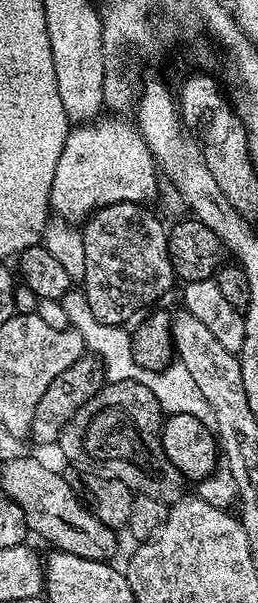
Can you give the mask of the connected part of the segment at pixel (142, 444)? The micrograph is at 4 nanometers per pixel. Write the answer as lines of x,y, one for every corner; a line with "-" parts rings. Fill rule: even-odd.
124,380
123,382
109,382
103,385
102,391
72,420
62,429
62,435
59,436
57,445
62,446
62,454
74,466
79,466
79,471
89,472
104,478
115,478
120,480
129,490
142,491
151,494
156,500
173,504
178,502
187,493
187,479
183,478
182,473
168,460
168,456
162,450
162,424
164,413
156,396
144,386
144,384

